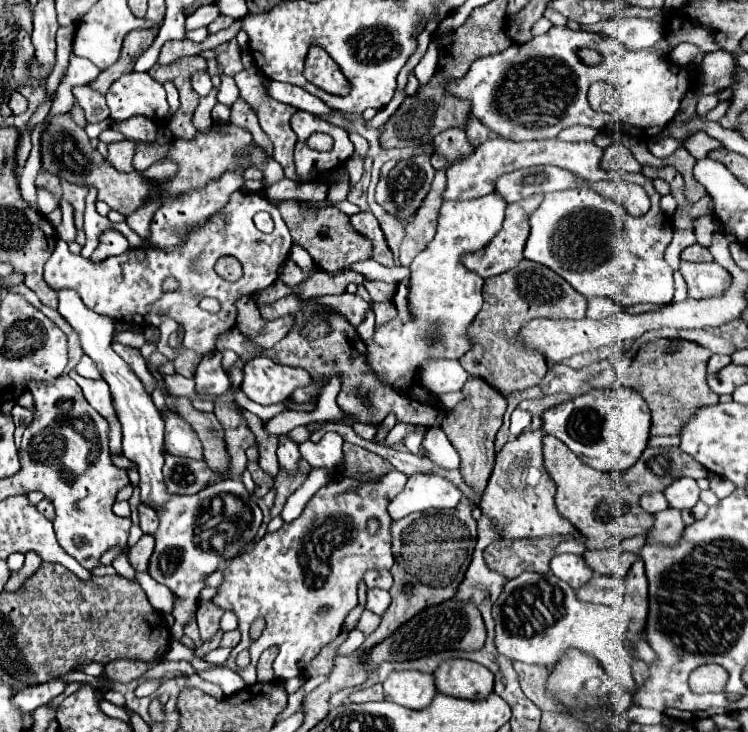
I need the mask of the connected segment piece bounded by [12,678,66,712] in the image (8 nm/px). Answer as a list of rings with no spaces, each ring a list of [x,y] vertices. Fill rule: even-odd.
[[[56,678],[56,680],[50,680],[50,682],[44,682],[44,684],[38,684],[38,686],[30,686],[30,688],[22,688],[14,698],[12,702],[22,708],[24,712],[30,712],[30,710],[36,710],[38,706],[44,706],[48,700],[56,698],[58,694],[62,694],[62,690],[66,688],[66,684]]]

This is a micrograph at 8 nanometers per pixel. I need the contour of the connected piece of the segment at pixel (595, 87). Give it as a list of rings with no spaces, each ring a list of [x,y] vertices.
[[[596,82],[588,90],[588,102],[594,110],[614,112],[618,108],[618,92],[608,82]]]

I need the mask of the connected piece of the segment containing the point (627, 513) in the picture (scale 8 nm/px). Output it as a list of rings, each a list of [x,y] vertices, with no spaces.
[[[554,436],[544,438],[544,464],[552,480],[558,486],[556,506],[558,512],[570,520],[586,538],[588,550],[612,548],[626,538],[644,534],[652,526],[652,514],[640,508],[640,496],[644,492],[662,492],[674,480],[688,476],[694,480],[708,478],[708,470],[680,448],[652,448],[642,452],[642,458],[626,472],[598,472],[584,464],[566,444],[560,444]]]

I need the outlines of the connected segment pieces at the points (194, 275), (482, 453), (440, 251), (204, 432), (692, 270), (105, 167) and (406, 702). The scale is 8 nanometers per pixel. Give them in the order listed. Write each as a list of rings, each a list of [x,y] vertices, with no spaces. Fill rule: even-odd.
[[[236,190],[216,216],[204,224],[198,224],[196,228],[190,228],[184,234],[184,240],[170,252],[160,248],[130,248],[130,252],[122,252],[120,256],[92,264],[88,258],[72,254],[64,240],[58,240],[50,260],[44,266],[44,278],[54,290],[76,290],[86,308],[94,310],[96,314],[104,314],[132,326],[158,326],[160,316],[168,314],[184,328],[186,348],[204,356],[214,352],[216,336],[236,324],[236,300],[242,296],[252,296],[276,282],[278,270],[288,258],[290,248],[292,238],[278,208],[268,204],[268,200],[264,200],[260,194]],[[260,210],[266,210],[272,216],[272,234],[264,234],[254,226],[252,218]],[[220,256],[234,256],[242,264],[244,276],[238,282],[226,282],[214,272],[214,264]],[[168,276],[174,276],[180,282],[180,290],[172,294],[162,292],[162,280]],[[204,296],[218,298],[222,310],[218,314],[202,310],[198,302]]]
[[[470,378],[462,390],[466,394],[466,400],[460,402],[456,408],[446,412],[442,420],[442,430],[446,432],[452,446],[458,450],[462,464],[460,472],[466,482],[472,484],[476,492],[482,492],[486,488],[488,476],[492,472],[494,464],[494,436],[502,424],[502,416],[506,412],[506,398],[492,390],[484,380]]]
[[[494,192],[476,200],[442,204],[434,240],[410,264],[406,296],[394,296],[398,316],[382,326],[376,326],[374,336],[364,340],[364,360],[368,360],[370,370],[382,384],[392,386],[398,378],[410,378],[408,394],[414,398],[414,386],[422,388],[418,382],[418,372],[426,360],[458,360],[470,350],[472,342],[466,328],[482,308],[484,278],[468,270],[462,264],[462,256],[488,246],[488,242],[502,228],[504,210],[506,202]]]
[[[176,398],[178,414],[192,426],[204,446],[206,464],[212,472],[228,472],[228,452],[224,448],[224,430],[214,414],[204,414],[192,408],[188,398]]]
[[[682,262],[680,274],[688,284],[690,298],[714,298],[722,296],[730,286],[732,276],[716,262]]]
[[[54,114],[48,118],[46,128],[40,138],[40,156],[42,156],[42,168],[50,174],[56,174],[60,180],[66,180],[70,184],[78,186],[94,186],[98,190],[98,200],[106,202],[112,210],[118,210],[120,214],[132,214],[140,204],[146,202],[146,198],[152,194],[152,184],[140,176],[140,172],[118,172],[114,170],[106,160],[102,160],[100,152],[92,152],[90,142],[84,136],[76,138],[76,124],[72,116],[68,114]]]
[[[416,670],[392,672],[384,682],[384,700],[410,710],[424,710],[426,706],[430,706],[434,696],[436,686],[432,674]]]

